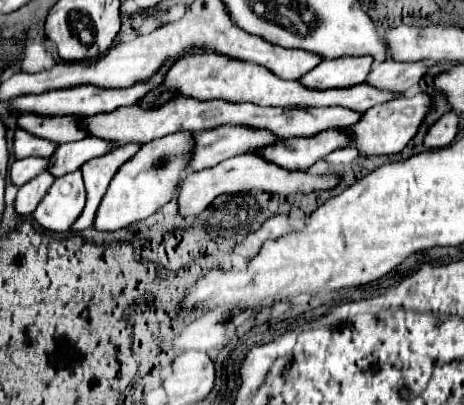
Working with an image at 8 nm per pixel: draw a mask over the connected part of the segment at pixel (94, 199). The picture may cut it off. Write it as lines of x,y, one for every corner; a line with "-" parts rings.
124,144
124,146
114,148
114,152
106,152
106,156
98,156
98,158
90,160
90,164
82,164
80,172
86,180
88,198
86,198
82,216
78,216
78,220
70,226
70,232
82,232
92,226
96,208
98,208
112,176
126,160
130,160
138,152
138,148
140,148
140,144

